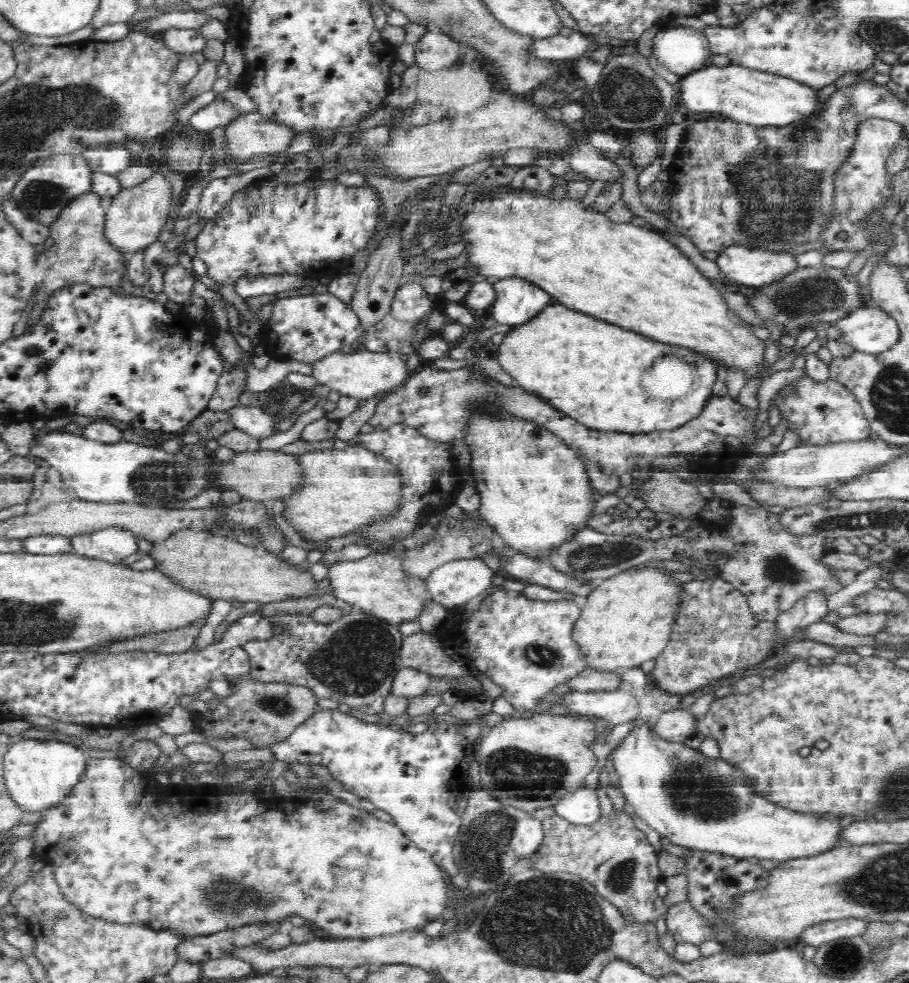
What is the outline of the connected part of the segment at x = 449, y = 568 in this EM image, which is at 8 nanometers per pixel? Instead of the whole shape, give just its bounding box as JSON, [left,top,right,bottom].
[426,557,496,609]

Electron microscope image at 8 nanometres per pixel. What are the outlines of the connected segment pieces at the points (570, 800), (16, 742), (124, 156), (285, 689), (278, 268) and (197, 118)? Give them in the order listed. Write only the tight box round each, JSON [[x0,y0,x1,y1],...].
[[555,788,600,825],[4,737,89,812],[83,144,134,175],[188,670,319,748],[195,169,382,284],[188,98,246,134]]

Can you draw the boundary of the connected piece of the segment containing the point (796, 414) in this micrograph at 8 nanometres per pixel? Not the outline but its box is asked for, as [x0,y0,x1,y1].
[778,376,870,445]

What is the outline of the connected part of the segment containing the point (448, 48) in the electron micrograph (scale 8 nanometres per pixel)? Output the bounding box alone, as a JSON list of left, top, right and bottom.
[415,28,460,70]

